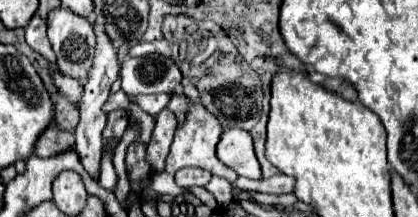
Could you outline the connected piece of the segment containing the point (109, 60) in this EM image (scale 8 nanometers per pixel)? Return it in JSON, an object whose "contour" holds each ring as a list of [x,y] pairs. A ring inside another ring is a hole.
{"contour":[[[95,29],[95,35],[97,35],[97,49],[95,49],[95,59],[93,59],[93,69],[89,71],[89,79],[85,83],[85,93],[83,93],[83,101],[81,101],[81,109],[79,109],[81,121],[79,121],[77,131],[75,131],[75,139],[77,139],[75,149],[77,149],[79,161],[85,167],[85,171],[91,175],[93,181],[99,183],[99,175],[101,175],[101,147],[103,147],[101,131],[103,131],[105,121],[107,121],[107,115],[103,113],[103,103],[109,97],[111,85],[119,79],[121,63],[117,59],[117,49],[113,47],[113,41],[109,39],[109,35],[105,31],[101,31],[101,29]]]}

